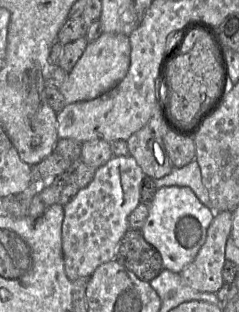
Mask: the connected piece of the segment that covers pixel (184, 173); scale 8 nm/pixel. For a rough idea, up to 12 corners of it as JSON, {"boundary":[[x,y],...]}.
{"boundary":[[196,160],[156,178],[157,188],[189,187],[212,209]]}

